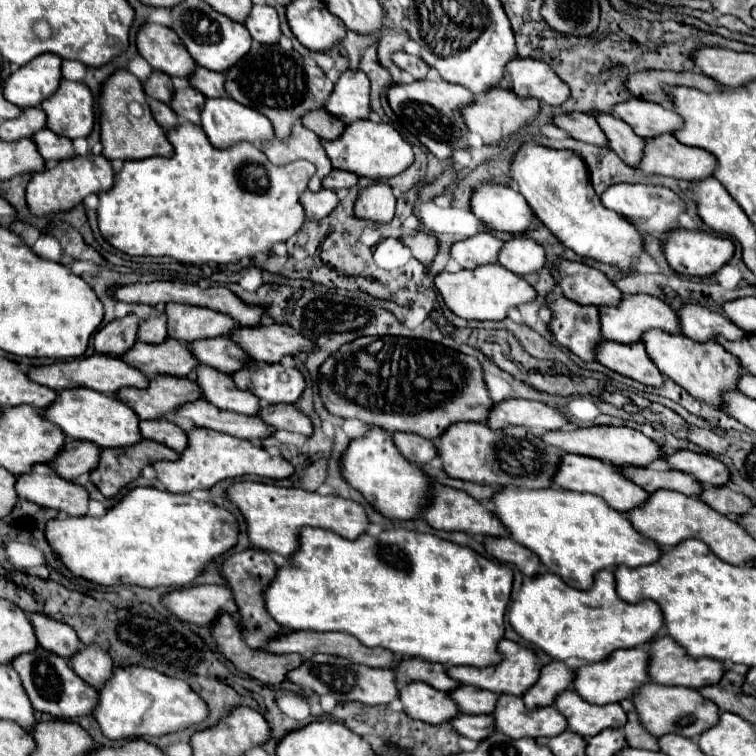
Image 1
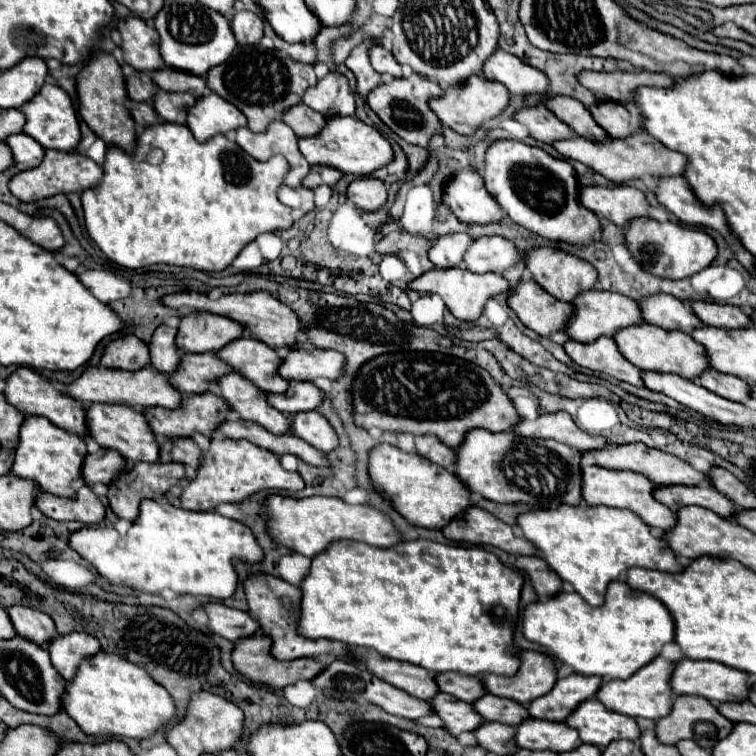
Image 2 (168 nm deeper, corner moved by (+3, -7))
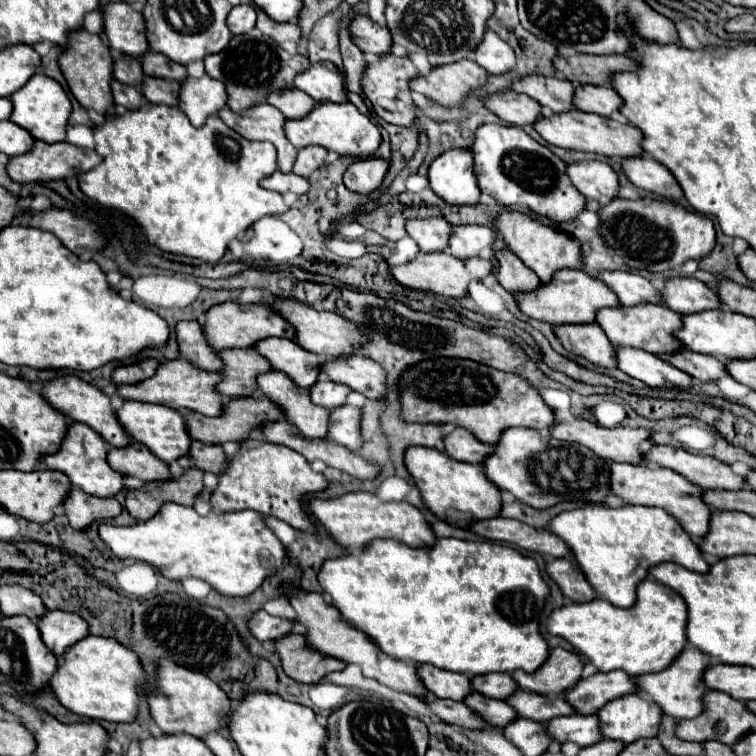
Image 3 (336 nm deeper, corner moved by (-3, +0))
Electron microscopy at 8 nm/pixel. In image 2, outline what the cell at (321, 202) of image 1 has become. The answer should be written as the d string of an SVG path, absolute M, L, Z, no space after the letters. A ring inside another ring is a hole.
M283 185L279 189L279 201L291 209L299 209L301 213L311 213L315 209L315 195L313 195L313 191L305 189L305 187L291 189L291 187Z

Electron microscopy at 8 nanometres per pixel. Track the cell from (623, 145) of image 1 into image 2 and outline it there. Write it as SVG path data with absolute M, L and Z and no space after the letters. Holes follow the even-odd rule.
M553 97L545 103L561 121L565 121L579 137L589 137L595 141L601 141L601 137L609 137L605 131L599 129L599 125L593 121L593 115L589 109L571 97Z

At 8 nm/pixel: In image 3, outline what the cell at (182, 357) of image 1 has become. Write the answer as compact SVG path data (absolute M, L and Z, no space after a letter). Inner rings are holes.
M255 348L221 350L225 362L223 382L217 386L225 400L235 396L257 396L257 376L271 372L271 364Z

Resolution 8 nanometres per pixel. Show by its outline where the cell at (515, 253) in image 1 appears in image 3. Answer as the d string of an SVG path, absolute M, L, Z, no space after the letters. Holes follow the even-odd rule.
M459 224L451 228L449 252L461 260L473 257L489 259L492 246L493 230L489 226Z

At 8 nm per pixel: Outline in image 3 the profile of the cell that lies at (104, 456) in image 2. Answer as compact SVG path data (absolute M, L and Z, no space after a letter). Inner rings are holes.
M131 442L127 448L109 450L107 460L111 468L115 468L117 472L141 478L145 482L153 480L165 482L173 478L171 468L159 458L155 458L155 454L151 454L151 450L147 450L147 446L143 446L141 442Z

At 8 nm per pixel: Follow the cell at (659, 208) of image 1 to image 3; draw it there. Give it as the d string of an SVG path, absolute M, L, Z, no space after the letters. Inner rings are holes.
M583 160L567 164L571 184L587 199L597 200L602 206L619 190L619 180L613 168L601 160Z

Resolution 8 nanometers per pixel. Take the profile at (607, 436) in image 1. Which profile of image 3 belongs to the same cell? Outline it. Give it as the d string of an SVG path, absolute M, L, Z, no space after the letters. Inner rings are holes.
M653 446L645 454L649 464L671 468L703 490L743 490L745 476L731 470L729 464L713 456L697 456L675 446Z

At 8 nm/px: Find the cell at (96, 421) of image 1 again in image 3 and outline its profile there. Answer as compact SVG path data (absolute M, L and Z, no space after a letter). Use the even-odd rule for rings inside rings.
M127 400L125 406L117 410L117 418L119 418L119 422L123 424L123 428L129 432L129 436L133 440L145 444L165 464L171 464L179 456L185 456L189 452L189 448L191 448L191 436L187 434L185 418L183 418L181 412L175 412L173 408Z

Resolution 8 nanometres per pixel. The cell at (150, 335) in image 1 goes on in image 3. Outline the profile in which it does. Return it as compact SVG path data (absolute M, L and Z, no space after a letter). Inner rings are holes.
M179 322L177 324L177 344L181 354L201 370L219 372L223 370L223 360L207 344L207 338L199 322Z

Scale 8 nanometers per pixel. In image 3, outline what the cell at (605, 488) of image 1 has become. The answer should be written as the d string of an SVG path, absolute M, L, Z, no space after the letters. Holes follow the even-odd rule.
M611 462L611 490L613 494L625 498L629 504L645 504L645 506L659 506L673 514L681 526L693 536L703 538L709 532L709 518L711 518L711 506L703 500L703 490L695 484L691 484L681 474L661 468L661 466L633 466L633 464L619 464Z

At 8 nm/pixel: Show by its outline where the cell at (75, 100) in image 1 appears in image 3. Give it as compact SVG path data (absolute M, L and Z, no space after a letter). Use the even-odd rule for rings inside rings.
M37 72L35 78L29 78L29 82L19 88L15 96L9 96L9 100L13 102L13 112L9 120L25 128L35 140L43 140L49 144L65 140L65 126L71 114L71 102L59 82L45 76L43 72Z

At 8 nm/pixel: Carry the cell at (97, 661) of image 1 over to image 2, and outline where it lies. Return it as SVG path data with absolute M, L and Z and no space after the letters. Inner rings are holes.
M87 633L59 635L49 643L51 663L65 681L71 681L81 661L93 657L95 653L99 653L99 649L101 649L99 641Z

